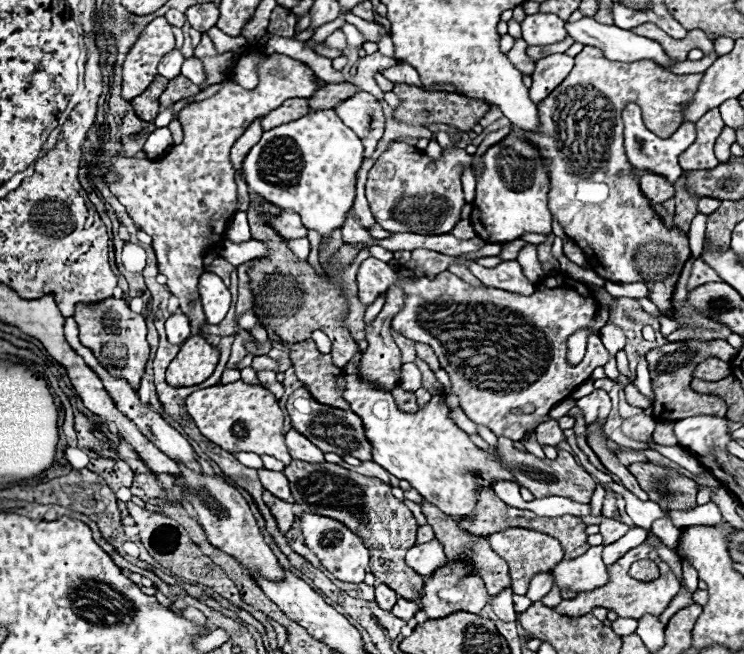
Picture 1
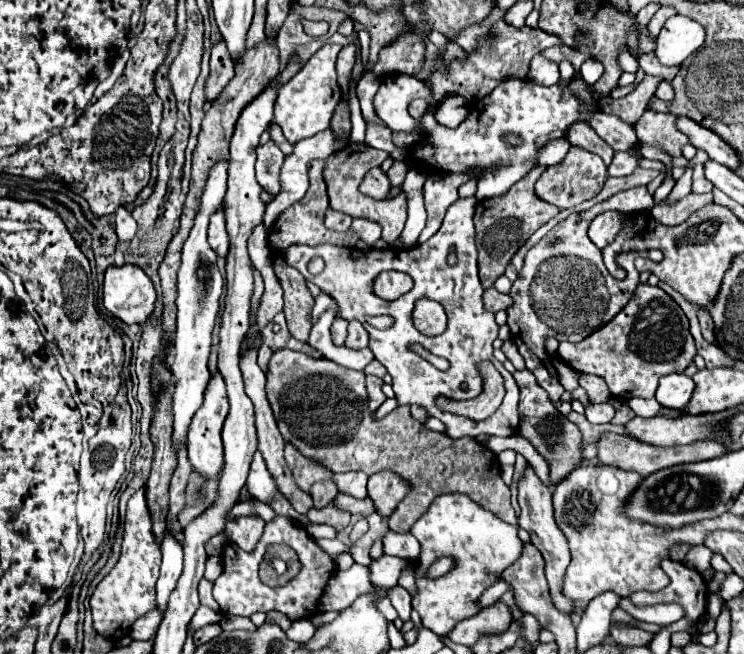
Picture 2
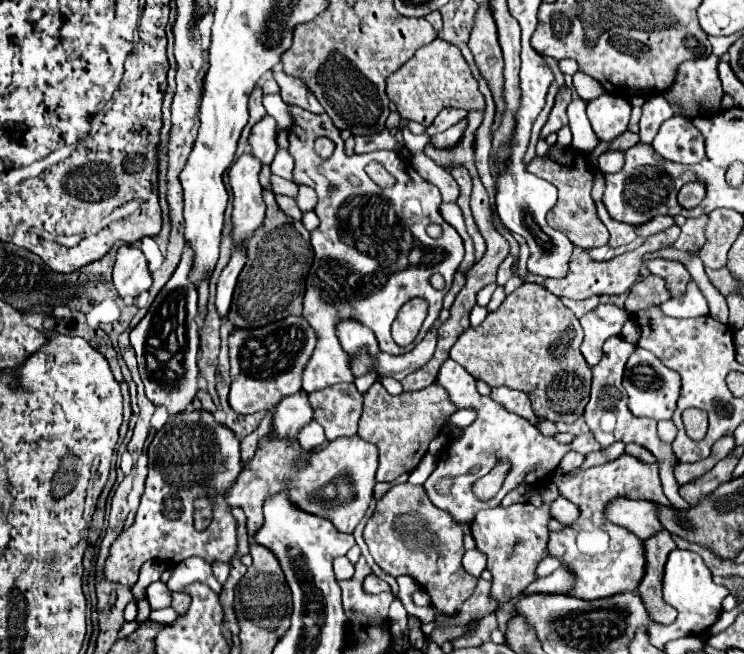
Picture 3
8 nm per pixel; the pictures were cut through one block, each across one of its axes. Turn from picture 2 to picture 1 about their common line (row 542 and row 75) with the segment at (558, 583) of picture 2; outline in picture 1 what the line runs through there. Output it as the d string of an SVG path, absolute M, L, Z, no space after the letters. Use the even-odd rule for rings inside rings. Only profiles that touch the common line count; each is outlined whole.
M552 54L538 60L530 86L532 102L534 104L542 102L542 98L546 98L546 94L550 94L554 86L558 86L558 82L562 82L566 74L570 74L572 68L574 68L574 58L568 54Z

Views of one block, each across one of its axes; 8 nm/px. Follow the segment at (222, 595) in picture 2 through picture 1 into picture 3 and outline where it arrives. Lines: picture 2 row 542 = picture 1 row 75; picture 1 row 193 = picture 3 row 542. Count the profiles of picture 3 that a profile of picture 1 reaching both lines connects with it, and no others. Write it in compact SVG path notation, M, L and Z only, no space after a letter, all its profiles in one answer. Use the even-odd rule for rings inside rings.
M190 410L172 416L162 430L156 432L150 448L148 448L150 464L148 464L148 478L146 490L140 498L140 506L134 518L134 524L124 530L110 546L110 554L104 564L104 578L110 582L124 584L132 588L138 580L138 570L146 560L162 560L166 564L178 564L190 556L202 556L206 562L224 562L230 564L238 552L236 546L236 520L230 514L230 506L226 506L226 492L236 484L238 474L242 472L242 458L240 458L240 440L230 432L228 426L218 424L208 410ZM214 488L216 496L208 496L208 490ZM198 498L208 498L212 504L212 522L206 530L198 532L194 528L194 502Z

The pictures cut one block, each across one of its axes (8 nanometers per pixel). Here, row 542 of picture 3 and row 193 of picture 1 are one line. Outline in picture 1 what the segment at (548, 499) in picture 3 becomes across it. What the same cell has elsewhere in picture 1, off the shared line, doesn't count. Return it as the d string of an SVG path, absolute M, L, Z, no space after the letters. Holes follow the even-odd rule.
M514 130L504 140L490 146L482 158L484 172L476 180L476 198L470 216L476 234L490 244L512 242L526 232L550 234L552 216L548 210L548 176L540 152Z

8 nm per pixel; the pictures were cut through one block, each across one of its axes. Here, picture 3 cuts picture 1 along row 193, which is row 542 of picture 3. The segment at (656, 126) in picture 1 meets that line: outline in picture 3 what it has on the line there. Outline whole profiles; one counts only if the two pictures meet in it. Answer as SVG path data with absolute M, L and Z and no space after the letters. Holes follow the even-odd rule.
M622 454L620 458L606 462L602 466L588 468L576 476L564 476L558 472L554 478L560 494L580 506L580 518L566 526L562 532L550 534L548 552L550 556L558 558L564 568L574 574L574 586L570 596L582 600L596 600L614 596L618 592L634 592L638 588L638 580L642 580L642 540L616 524L604 520L602 510L612 498L636 498L636 500L658 500L666 502L662 492L658 464L646 464L638 458Z

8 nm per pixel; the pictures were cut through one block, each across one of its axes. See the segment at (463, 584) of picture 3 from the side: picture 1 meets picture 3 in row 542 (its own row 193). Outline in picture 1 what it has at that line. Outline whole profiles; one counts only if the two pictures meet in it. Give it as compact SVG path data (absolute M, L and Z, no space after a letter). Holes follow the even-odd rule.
M404 142L392 144L390 150L386 150L382 158L376 162L376 166L370 170L366 182L366 196L376 222L392 234L398 232L412 232L422 236L448 234L448 230L452 230L462 220L460 212L464 206L464 194L460 176L462 170L470 166L470 162L472 156L460 148L444 148L444 158L432 160ZM438 196L446 200L436 200ZM406 198L422 198L422 200L406 200Z

